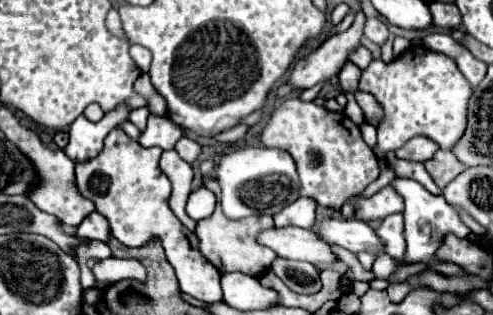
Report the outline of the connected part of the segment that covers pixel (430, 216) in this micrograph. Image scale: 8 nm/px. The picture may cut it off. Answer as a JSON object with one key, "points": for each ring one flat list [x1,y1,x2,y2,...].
{"points":[[394,179,392,187,404,197,406,209,404,209,404,239,408,245,408,253,404,263,424,263,438,273,448,276,465,276,465,272,458,265,452,263,440,263,433,259,436,249,442,245,442,239,446,235,456,235,460,239,464,239,470,229,460,221,458,211,454,207,450,207,446,203,446,199,442,199,442,195,432,195,430,191,426,191,418,181,412,179]]}

